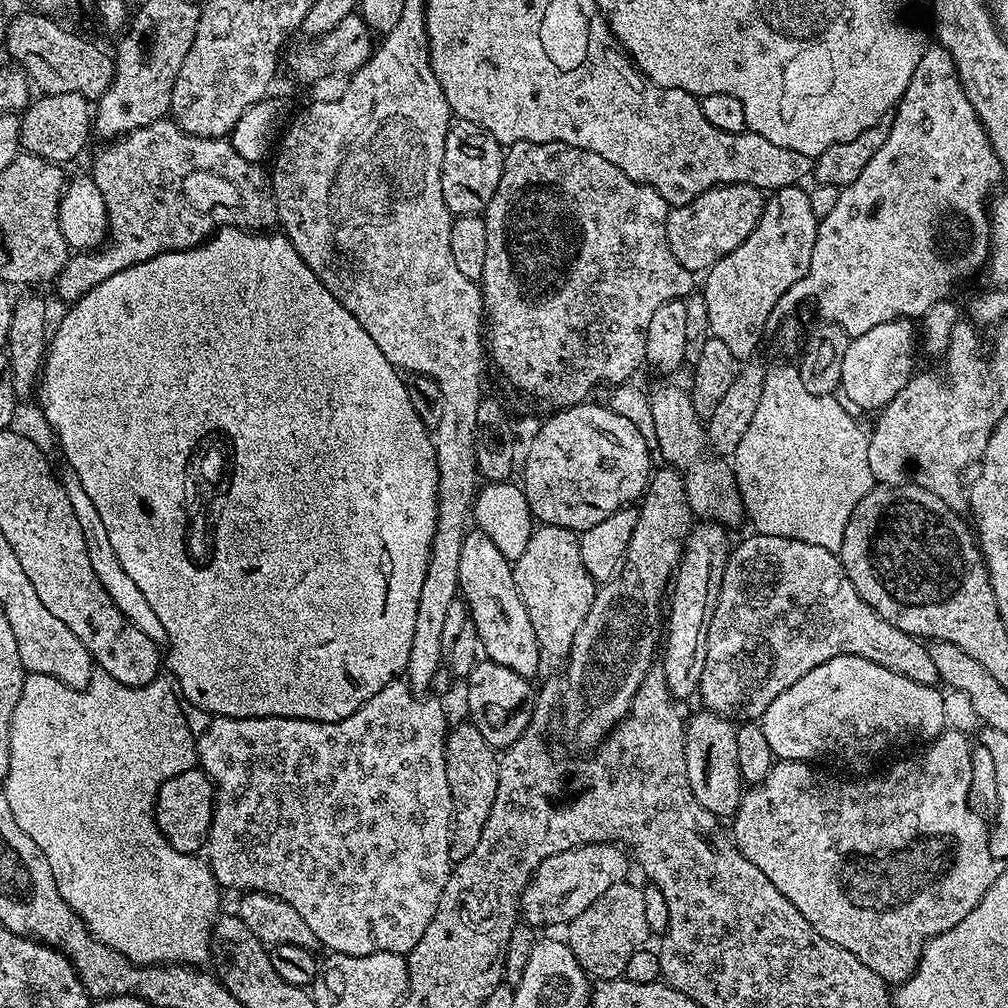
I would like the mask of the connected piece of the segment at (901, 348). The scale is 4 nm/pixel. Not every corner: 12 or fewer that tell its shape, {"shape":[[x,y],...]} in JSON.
{"shape":[[904,318],[849,339],[840,388],[885,408],[912,379],[918,332]]}

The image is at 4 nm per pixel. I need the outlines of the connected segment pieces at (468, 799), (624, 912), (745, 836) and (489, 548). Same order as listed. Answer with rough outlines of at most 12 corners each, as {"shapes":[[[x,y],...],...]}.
{"shapes":[[[470,722],[444,739],[449,861],[474,854],[500,762]],[[610,886],[566,925],[596,978],[619,977],[649,935],[644,888]],[[945,730],[885,776],[773,763],[730,835],[892,986],[998,871]],[[465,535],[459,595],[483,655],[532,678],[542,653],[505,549]]]}

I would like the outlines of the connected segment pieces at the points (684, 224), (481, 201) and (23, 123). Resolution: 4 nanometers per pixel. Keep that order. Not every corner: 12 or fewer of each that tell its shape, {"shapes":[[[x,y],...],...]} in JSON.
{"shapes":[[[722,184],[666,222],[674,258],[707,273],[754,234],[761,189]],[[453,118],[442,194],[453,217],[488,207],[505,149],[482,126]],[[37,95],[20,116],[20,147],[72,160],[94,128],[89,97]]]}

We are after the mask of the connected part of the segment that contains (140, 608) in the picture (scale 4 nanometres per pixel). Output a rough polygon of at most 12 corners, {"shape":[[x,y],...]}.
{"shape":[[73,468],[59,473],[90,566],[110,602],[157,646],[158,614],[122,567]]}

